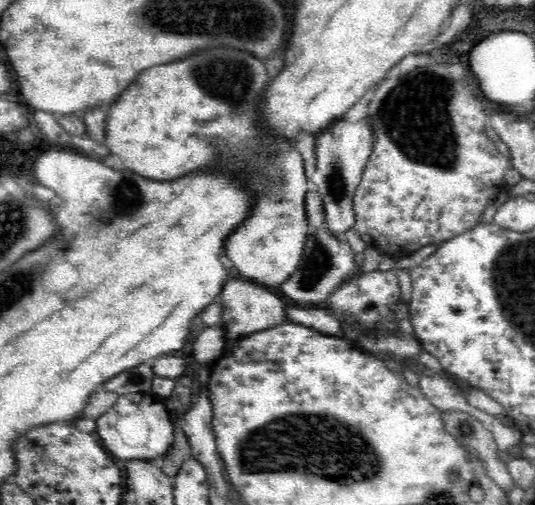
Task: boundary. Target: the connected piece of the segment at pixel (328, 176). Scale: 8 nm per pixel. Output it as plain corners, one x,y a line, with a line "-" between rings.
340,120
324,134
316,144
317,171
312,176
315,189
323,198
327,230
340,237
355,226
354,194
361,183
362,174
374,146
374,134
368,120
358,124
348,124

